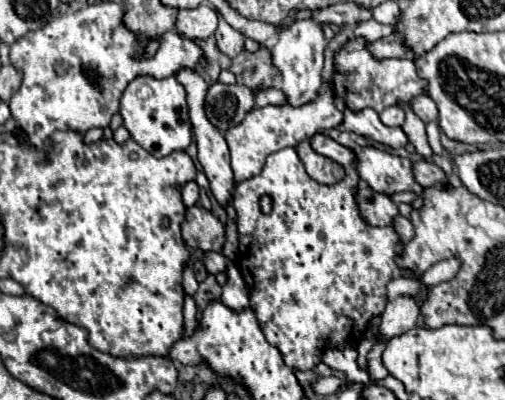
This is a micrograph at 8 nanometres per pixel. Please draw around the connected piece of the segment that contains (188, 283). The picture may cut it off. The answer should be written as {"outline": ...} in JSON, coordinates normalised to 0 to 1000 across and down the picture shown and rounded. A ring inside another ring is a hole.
{"outline":[[[378,655],[366,660],[366,670],[362,670],[362,720],[366,720],[366,730],[378,735],[378,740],[390,730],[390,700],[386,700],[386,690],[382,690],[382,665],[378,665]]]}

